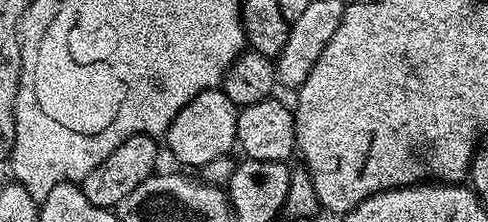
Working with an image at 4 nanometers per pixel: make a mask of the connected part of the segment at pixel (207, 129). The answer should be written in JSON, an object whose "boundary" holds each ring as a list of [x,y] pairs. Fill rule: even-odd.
{"boundary":[[[220,87],[208,88],[187,106],[175,114],[171,126],[166,130],[163,140],[169,143],[169,152],[181,164],[190,164],[193,170],[198,170],[207,162],[212,162],[220,156],[228,156],[234,151],[237,142],[237,105],[227,98],[227,94],[222,92]]]}

